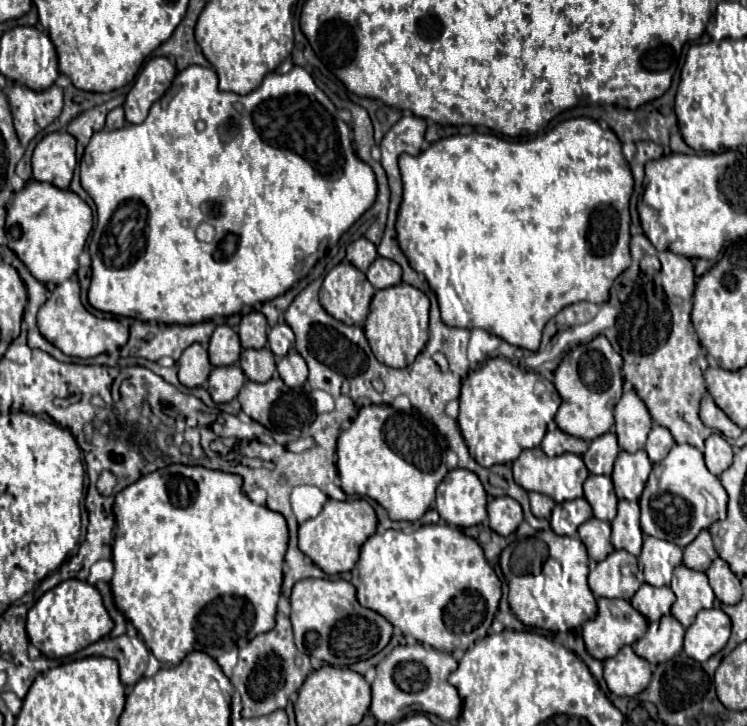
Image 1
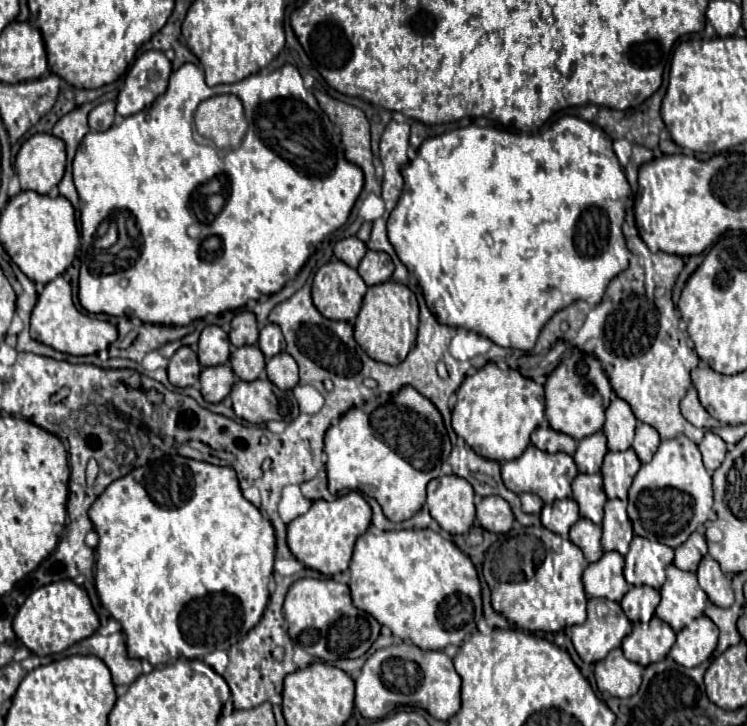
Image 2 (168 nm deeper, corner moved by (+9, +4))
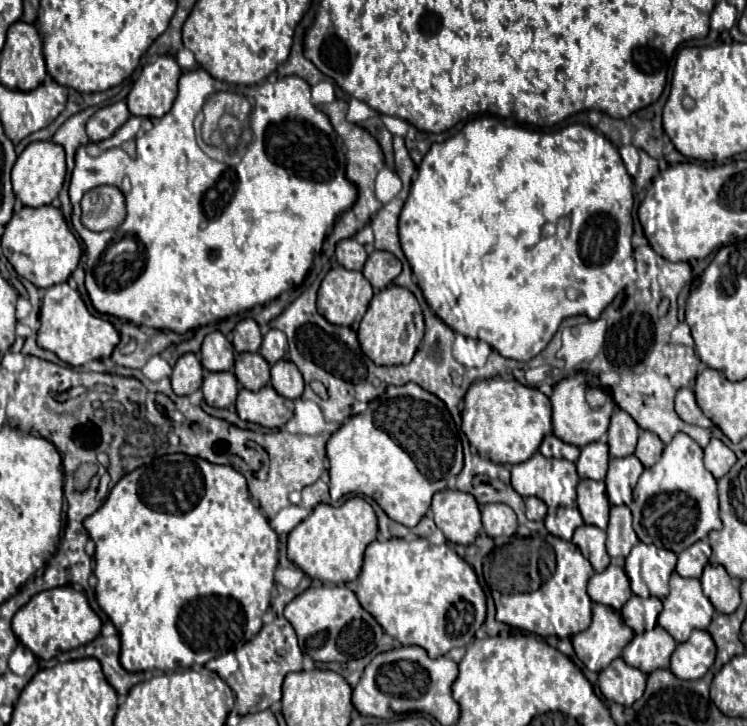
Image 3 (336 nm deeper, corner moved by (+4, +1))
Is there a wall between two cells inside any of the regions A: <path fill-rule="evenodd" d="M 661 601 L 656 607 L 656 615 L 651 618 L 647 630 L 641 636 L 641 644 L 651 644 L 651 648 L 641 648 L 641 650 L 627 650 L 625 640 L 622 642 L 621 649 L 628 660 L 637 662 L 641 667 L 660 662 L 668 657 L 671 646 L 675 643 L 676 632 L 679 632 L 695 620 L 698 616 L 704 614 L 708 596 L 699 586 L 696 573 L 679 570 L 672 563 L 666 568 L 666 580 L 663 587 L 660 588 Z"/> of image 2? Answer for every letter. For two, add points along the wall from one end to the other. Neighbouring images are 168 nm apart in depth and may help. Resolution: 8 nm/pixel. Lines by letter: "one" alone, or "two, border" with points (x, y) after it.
A: two, border (656, 616), (661, 618), (675, 633)

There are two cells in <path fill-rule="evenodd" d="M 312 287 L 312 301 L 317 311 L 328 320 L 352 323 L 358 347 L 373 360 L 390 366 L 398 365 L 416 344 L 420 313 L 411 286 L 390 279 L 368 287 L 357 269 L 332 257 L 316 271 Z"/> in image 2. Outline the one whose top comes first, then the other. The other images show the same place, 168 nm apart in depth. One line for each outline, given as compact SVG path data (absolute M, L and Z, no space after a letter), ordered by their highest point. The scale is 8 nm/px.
M332 257L330 261L316 271L312 287L312 301L321 315L328 320L343 320L352 324L356 321L363 303L363 297L368 289L366 282L357 273L357 269L350 268L336 257Z
M395 279L368 287L356 321L354 338L358 347L373 360L395 366L408 356L411 347L416 344L419 324L418 300L411 286L399 283Z

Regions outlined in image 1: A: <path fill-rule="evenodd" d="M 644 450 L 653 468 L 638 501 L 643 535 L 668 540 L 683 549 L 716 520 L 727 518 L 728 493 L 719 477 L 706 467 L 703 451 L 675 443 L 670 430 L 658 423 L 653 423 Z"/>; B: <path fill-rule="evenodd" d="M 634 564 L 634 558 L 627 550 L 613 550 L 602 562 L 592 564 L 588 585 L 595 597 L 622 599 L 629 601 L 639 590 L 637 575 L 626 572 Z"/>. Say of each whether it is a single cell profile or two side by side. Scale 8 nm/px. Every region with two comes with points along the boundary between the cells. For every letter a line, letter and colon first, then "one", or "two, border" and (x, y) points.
A: two, border (675, 443), (662, 459), (653, 463)
B: one

